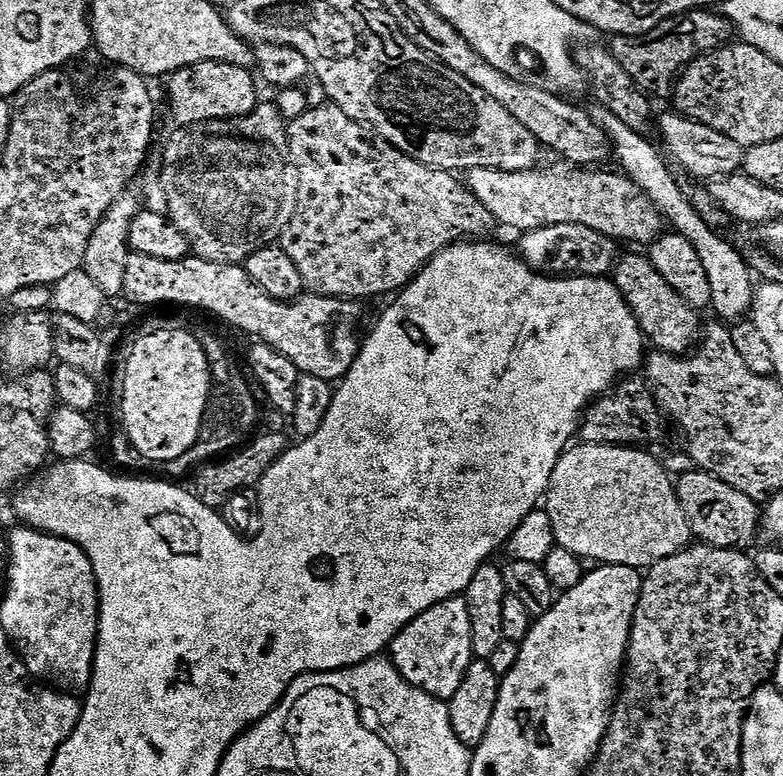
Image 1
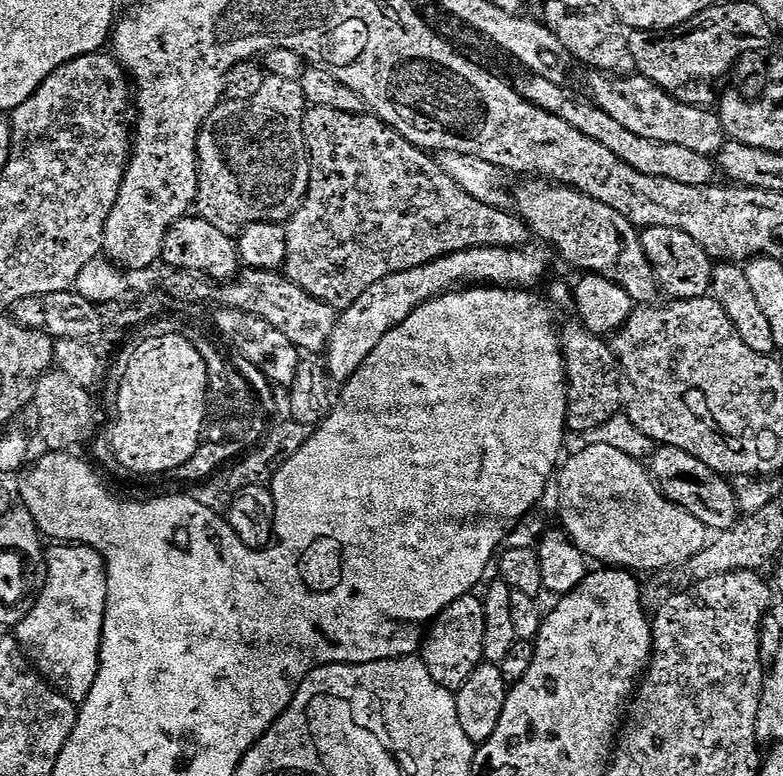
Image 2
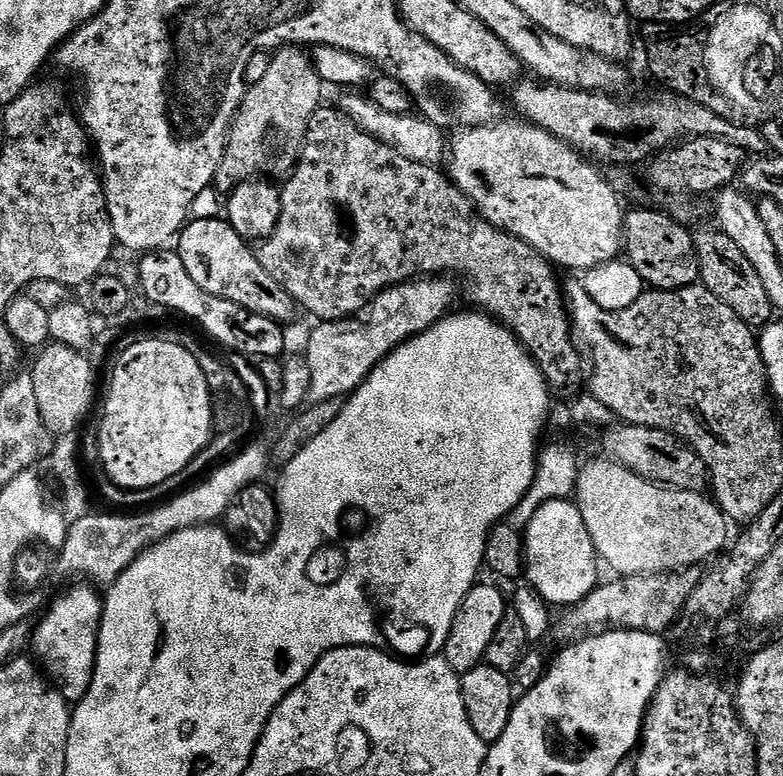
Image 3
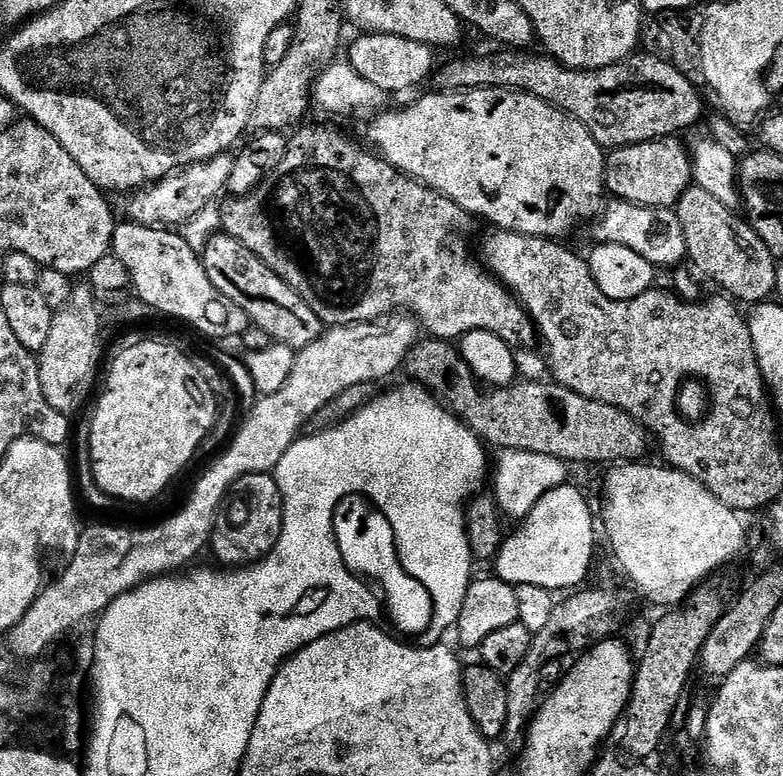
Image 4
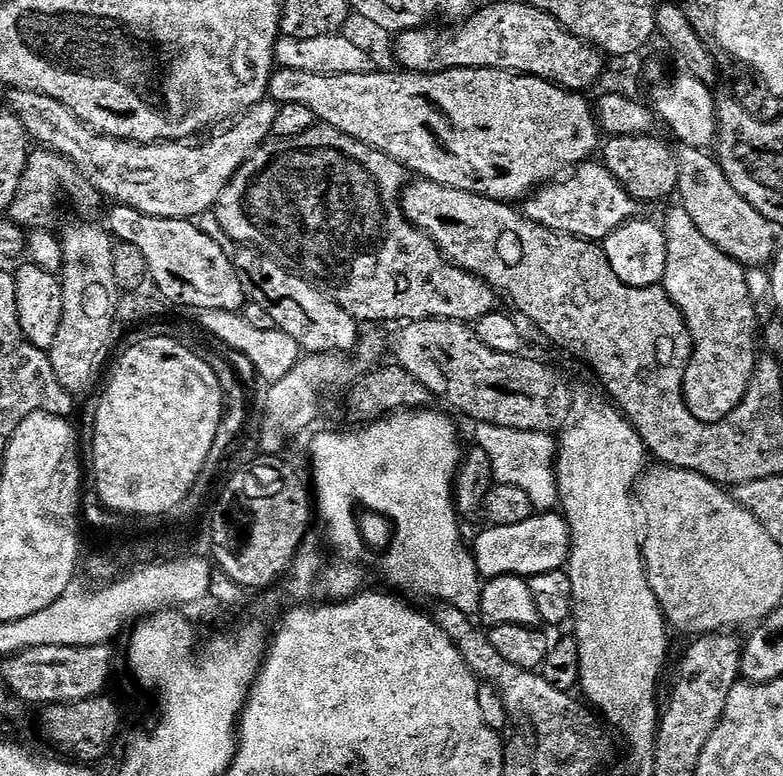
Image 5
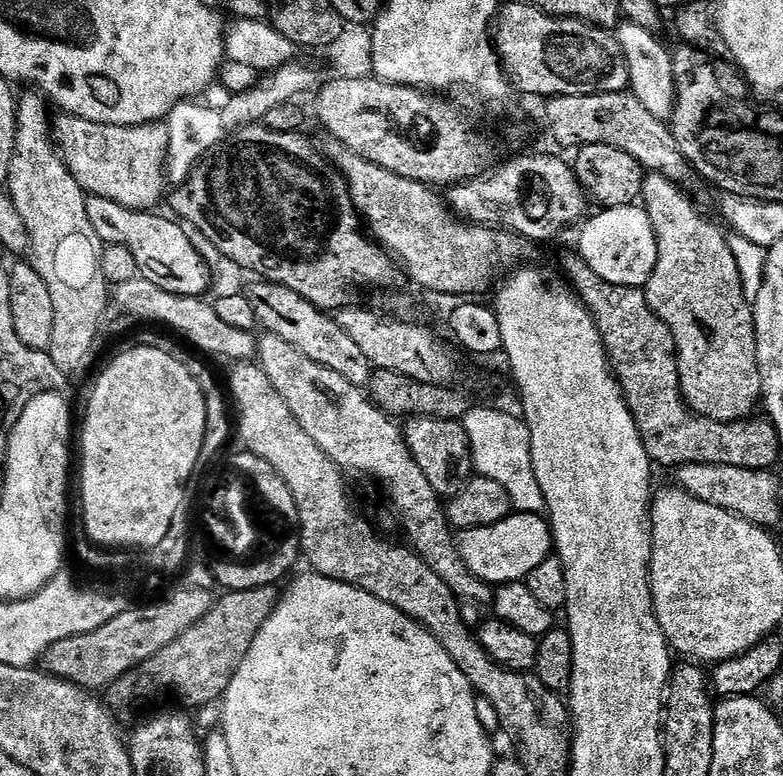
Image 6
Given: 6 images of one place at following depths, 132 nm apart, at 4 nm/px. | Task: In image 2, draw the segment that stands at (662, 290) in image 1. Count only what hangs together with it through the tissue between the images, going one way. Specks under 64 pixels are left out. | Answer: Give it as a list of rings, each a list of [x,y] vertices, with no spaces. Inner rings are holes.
[[[540,178],[525,181],[520,189],[515,189],[514,204],[533,237],[551,246],[559,257],[561,254],[574,267],[581,268],[581,273],[604,276],[622,286],[637,305],[657,303],[658,281],[646,258],[646,250],[642,250],[640,232],[635,224],[622,218],[618,210],[610,210],[606,202],[598,202],[563,184],[545,182]]]

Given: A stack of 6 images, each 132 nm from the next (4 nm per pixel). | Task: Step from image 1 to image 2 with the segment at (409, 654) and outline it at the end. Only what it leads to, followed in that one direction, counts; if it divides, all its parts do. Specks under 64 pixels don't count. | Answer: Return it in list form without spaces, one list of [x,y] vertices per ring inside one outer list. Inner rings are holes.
[[[476,594],[458,598],[437,614],[428,630],[422,640],[422,659],[426,670],[430,670],[430,678],[453,690],[462,687],[466,678],[474,674],[476,667],[485,663],[482,650],[482,638],[486,630],[483,599]]]

